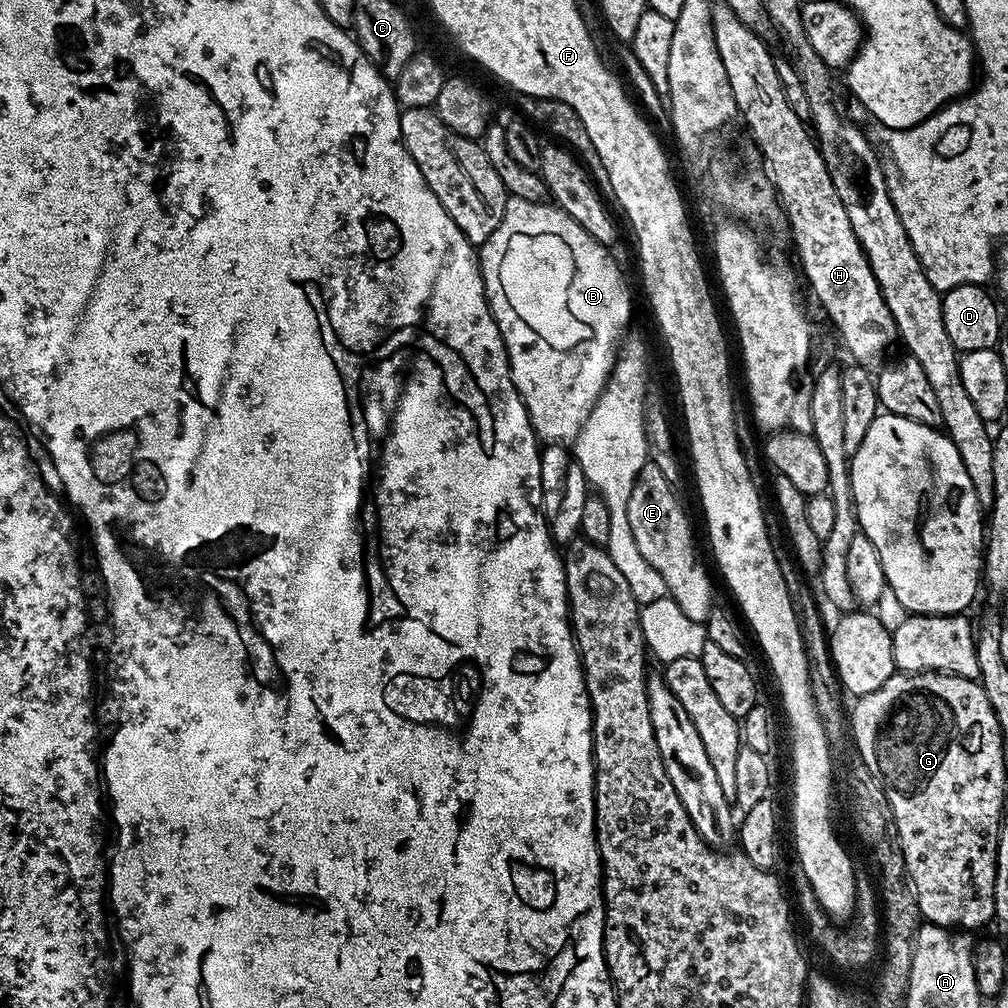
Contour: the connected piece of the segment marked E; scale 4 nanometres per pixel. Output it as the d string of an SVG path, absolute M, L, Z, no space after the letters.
M647 463L630 490L630 502L626 506L627 529L634 536L638 550L646 561L665 579L667 595L682 606L684 613L701 622L707 621L712 611L712 580L704 569L702 561L696 557L696 544L692 541L692 524L675 496L673 485L658 470L654 463Z

